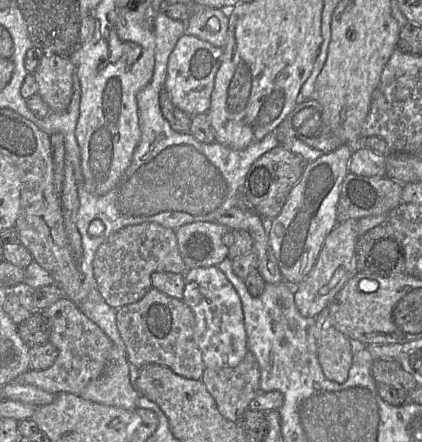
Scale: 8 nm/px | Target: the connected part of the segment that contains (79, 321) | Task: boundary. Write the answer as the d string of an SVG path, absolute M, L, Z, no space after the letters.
M65 296L41 312L49 320L49 342L58 349L58 356L49 368L39 371L28 370L13 382L33 385L54 395L61 392L80 395L89 383L102 374L113 343L72 300Z

